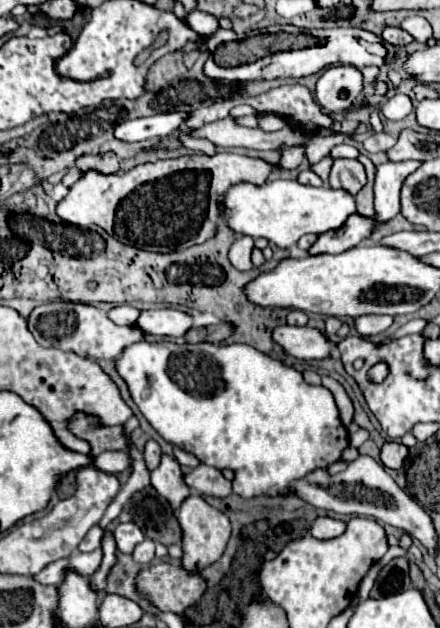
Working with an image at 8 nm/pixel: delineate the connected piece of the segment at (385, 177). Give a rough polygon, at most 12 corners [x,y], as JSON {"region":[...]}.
{"region":[[383,163],[375,173],[375,221],[399,211],[401,183],[421,163]]}

